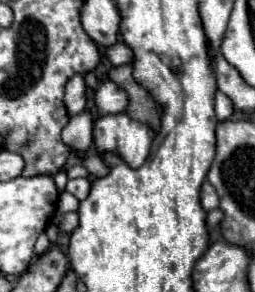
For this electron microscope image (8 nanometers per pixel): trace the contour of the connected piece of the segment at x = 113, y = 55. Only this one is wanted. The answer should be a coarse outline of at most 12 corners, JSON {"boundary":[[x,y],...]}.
{"boundary":[[123,42],[103,50],[113,66],[129,64],[133,58]]}

